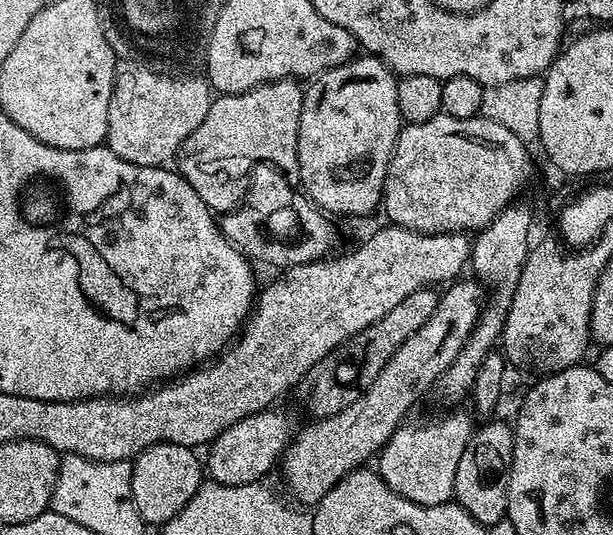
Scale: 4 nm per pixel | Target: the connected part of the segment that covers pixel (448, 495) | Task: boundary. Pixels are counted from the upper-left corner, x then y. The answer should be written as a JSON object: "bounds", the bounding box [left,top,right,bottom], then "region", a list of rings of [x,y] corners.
{"bounds":[378,413,474,507],"region":[[[448,413],[445,417],[428,417],[425,421],[412,421],[400,426],[378,454],[378,472],[398,495],[426,507],[446,505],[453,500],[454,474],[458,472],[458,459],[472,437],[474,426],[464,413]]]}

